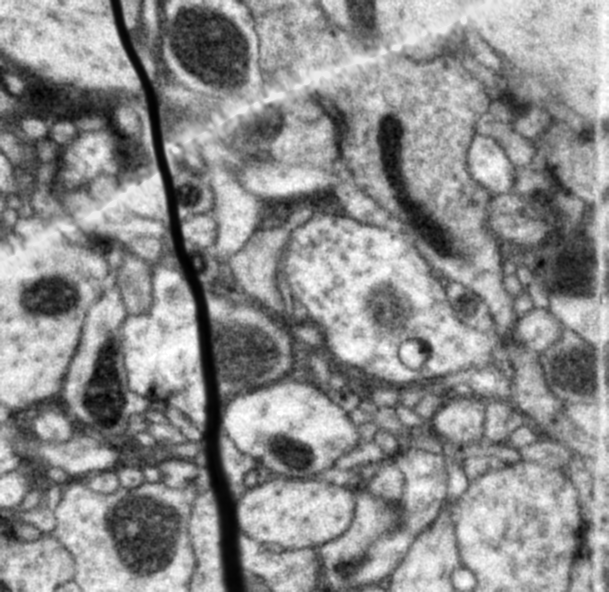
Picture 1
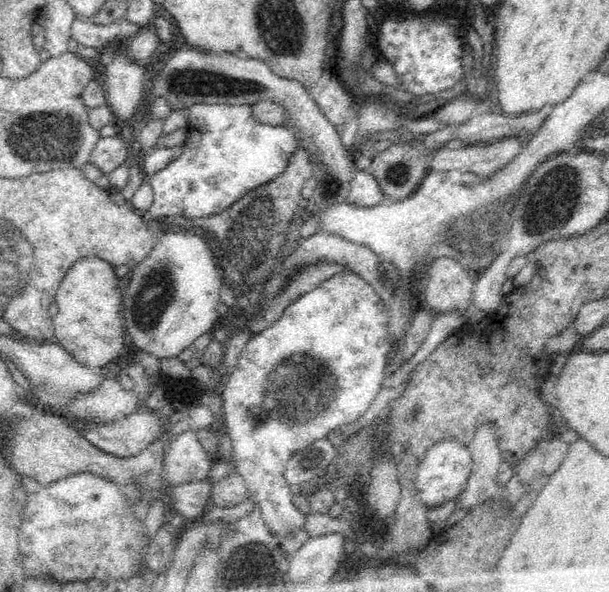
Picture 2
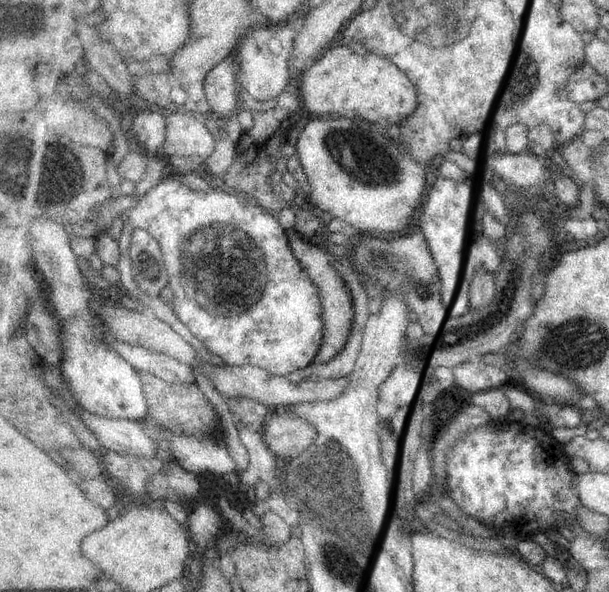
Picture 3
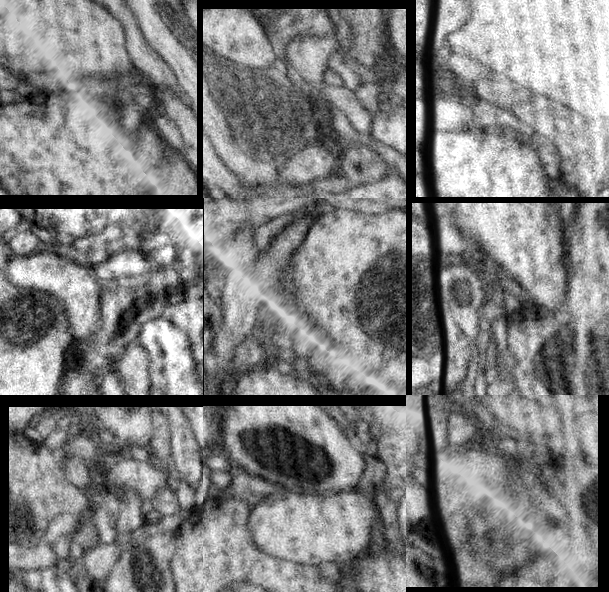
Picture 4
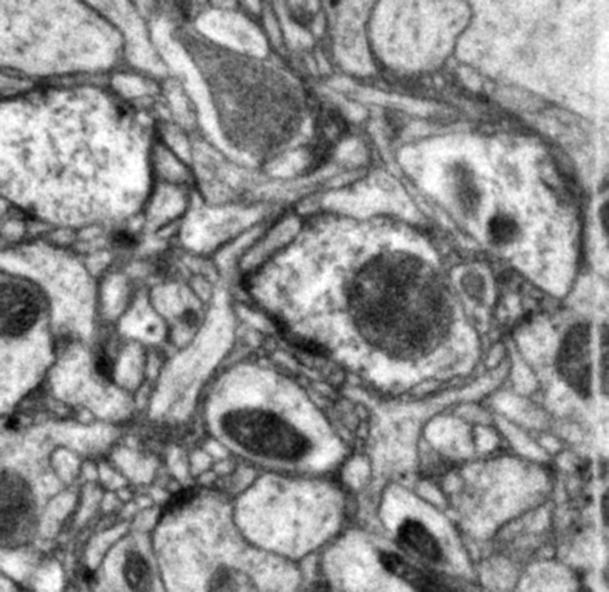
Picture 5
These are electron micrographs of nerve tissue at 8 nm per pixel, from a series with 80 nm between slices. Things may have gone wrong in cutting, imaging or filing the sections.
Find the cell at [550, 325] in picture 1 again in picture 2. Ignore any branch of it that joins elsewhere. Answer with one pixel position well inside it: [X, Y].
[317, 369]

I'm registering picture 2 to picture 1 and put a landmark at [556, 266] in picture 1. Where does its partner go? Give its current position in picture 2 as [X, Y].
[350, 542]

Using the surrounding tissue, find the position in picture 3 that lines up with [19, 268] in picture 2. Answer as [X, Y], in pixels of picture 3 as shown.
[417, 31]

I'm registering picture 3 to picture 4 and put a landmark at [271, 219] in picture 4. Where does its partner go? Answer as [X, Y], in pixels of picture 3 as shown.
[342, 378]

